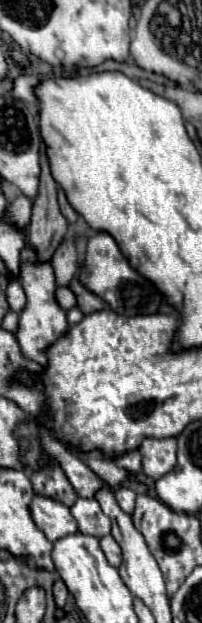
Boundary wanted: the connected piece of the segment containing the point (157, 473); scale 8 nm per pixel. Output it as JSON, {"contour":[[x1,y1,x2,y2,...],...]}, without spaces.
{"contour":[[146,438,140,444,140,454,142,454,142,470,150,478,160,478,168,474,176,466,176,438]]}

